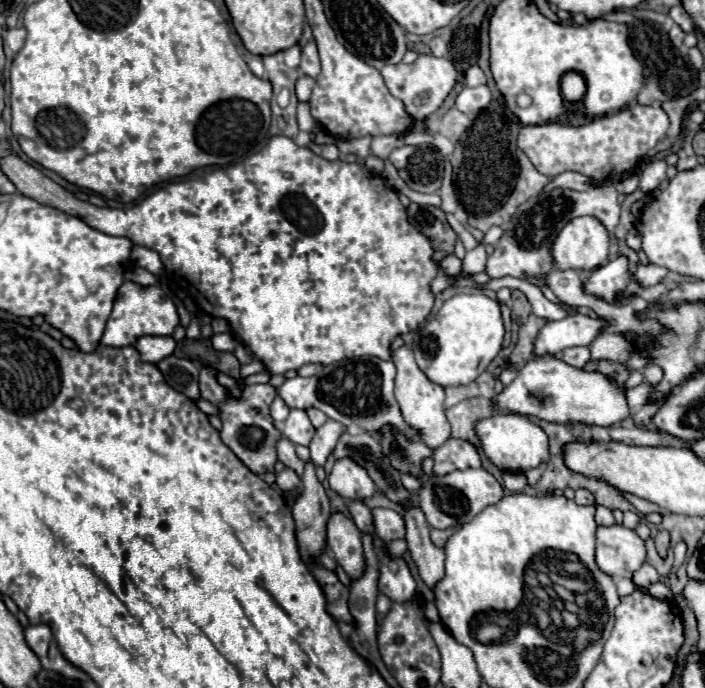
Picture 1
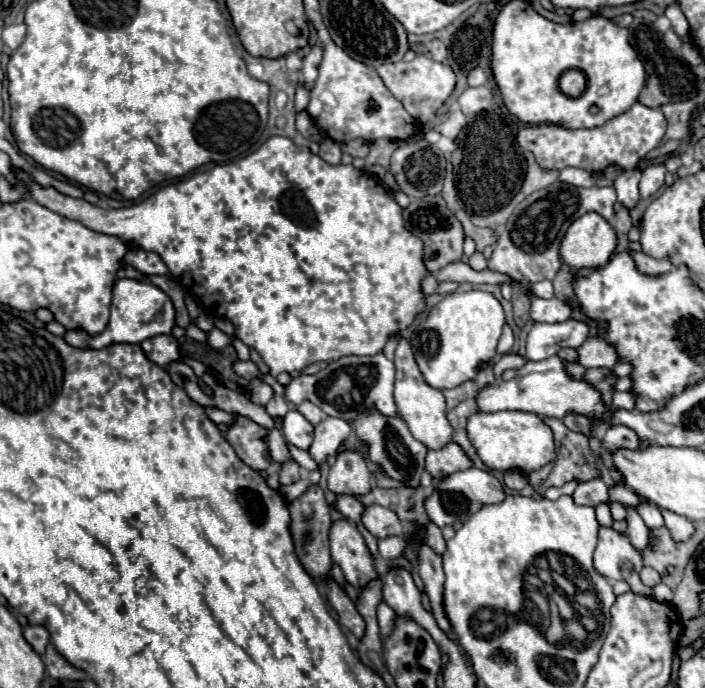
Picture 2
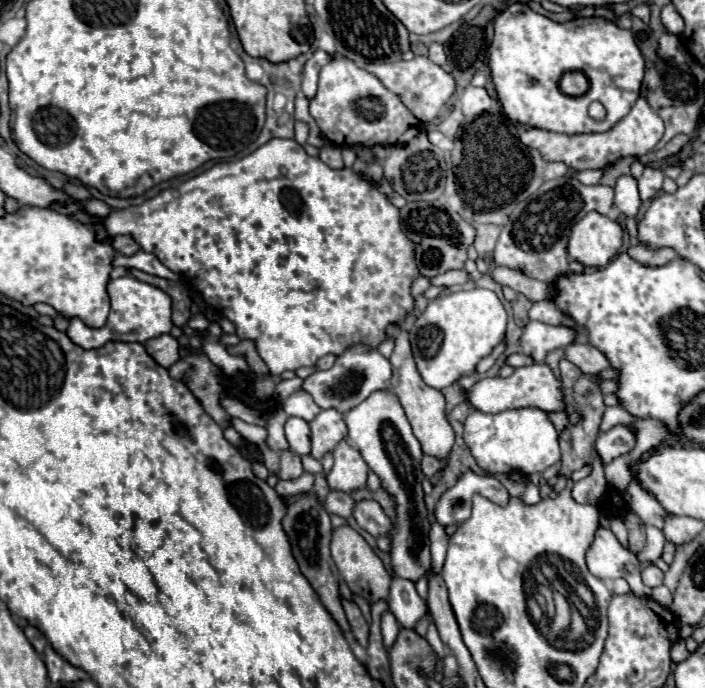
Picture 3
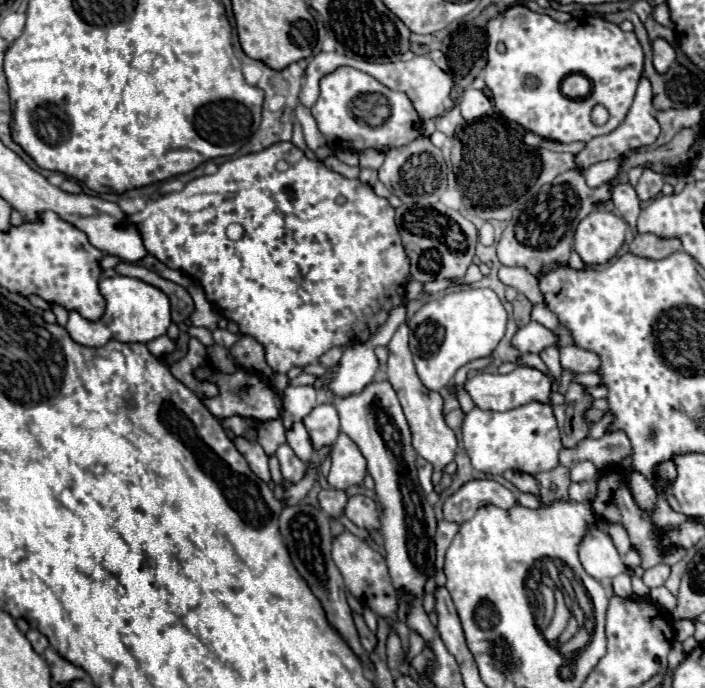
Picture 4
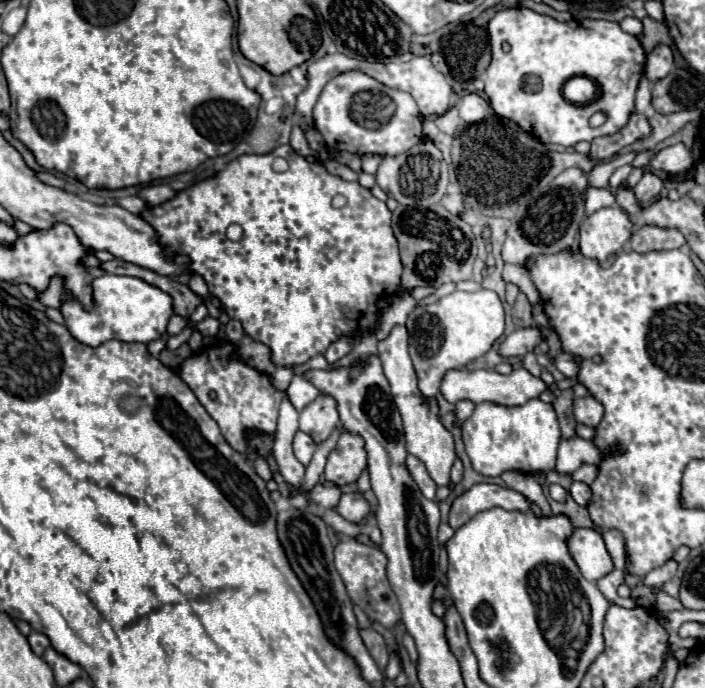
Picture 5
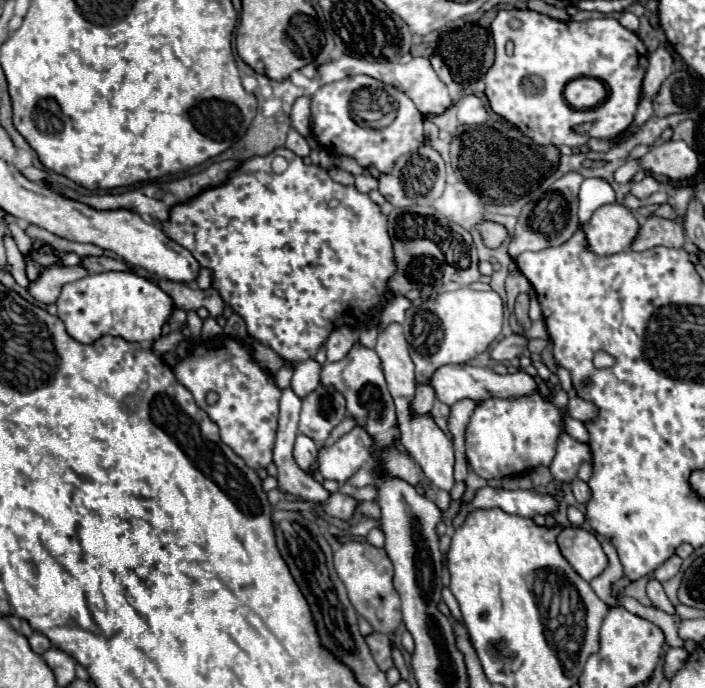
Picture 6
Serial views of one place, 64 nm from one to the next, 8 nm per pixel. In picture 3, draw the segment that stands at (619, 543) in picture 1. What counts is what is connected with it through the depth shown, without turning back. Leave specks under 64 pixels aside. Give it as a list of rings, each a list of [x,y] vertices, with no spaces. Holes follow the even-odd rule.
[[[598,528],[590,548],[586,550],[586,566],[600,580],[626,578],[632,592],[640,598],[648,598],[648,590],[640,578],[640,566],[632,550],[620,546],[616,536],[608,528]]]

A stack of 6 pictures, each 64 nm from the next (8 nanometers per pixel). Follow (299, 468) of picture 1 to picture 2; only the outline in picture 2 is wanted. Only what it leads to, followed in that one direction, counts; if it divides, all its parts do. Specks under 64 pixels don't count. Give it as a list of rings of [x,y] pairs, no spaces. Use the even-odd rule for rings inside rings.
[[[270,440],[270,442],[268,442],[268,448],[270,448],[270,456],[272,456],[272,460],[276,460],[276,462],[284,462],[284,460],[290,458],[284,440],[278,440],[278,442],[272,442],[272,440]]]

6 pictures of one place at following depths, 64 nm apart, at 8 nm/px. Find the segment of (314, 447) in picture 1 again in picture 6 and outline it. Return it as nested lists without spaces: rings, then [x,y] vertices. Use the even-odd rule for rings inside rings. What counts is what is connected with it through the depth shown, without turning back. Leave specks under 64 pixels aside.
[[[320,384],[302,398],[300,432],[316,444],[324,444],[332,428],[346,418],[346,400],[334,386]]]

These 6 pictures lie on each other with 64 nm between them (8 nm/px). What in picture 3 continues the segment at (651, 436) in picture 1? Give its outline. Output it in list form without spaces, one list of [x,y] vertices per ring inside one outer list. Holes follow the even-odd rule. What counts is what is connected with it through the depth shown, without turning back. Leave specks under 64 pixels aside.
[[[616,426],[616,428],[610,428],[608,432],[600,434],[592,448],[600,456],[602,464],[608,464],[614,458],[630,452],[634,448],[634,444],[636,444],[636,438],[634,438],[632,430],[626,426]]]

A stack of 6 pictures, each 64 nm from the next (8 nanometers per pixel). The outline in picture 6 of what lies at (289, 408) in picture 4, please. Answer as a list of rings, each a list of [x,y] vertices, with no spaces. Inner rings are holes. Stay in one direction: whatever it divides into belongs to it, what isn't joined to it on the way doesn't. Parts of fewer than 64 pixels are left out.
[[[314,358],[296,364],[292,376],[292,390],[300,398],[304,398],[308,392],[312,392],[312,388],[320,384],[320,372],[322,372],[322,364],[318,364]]]

